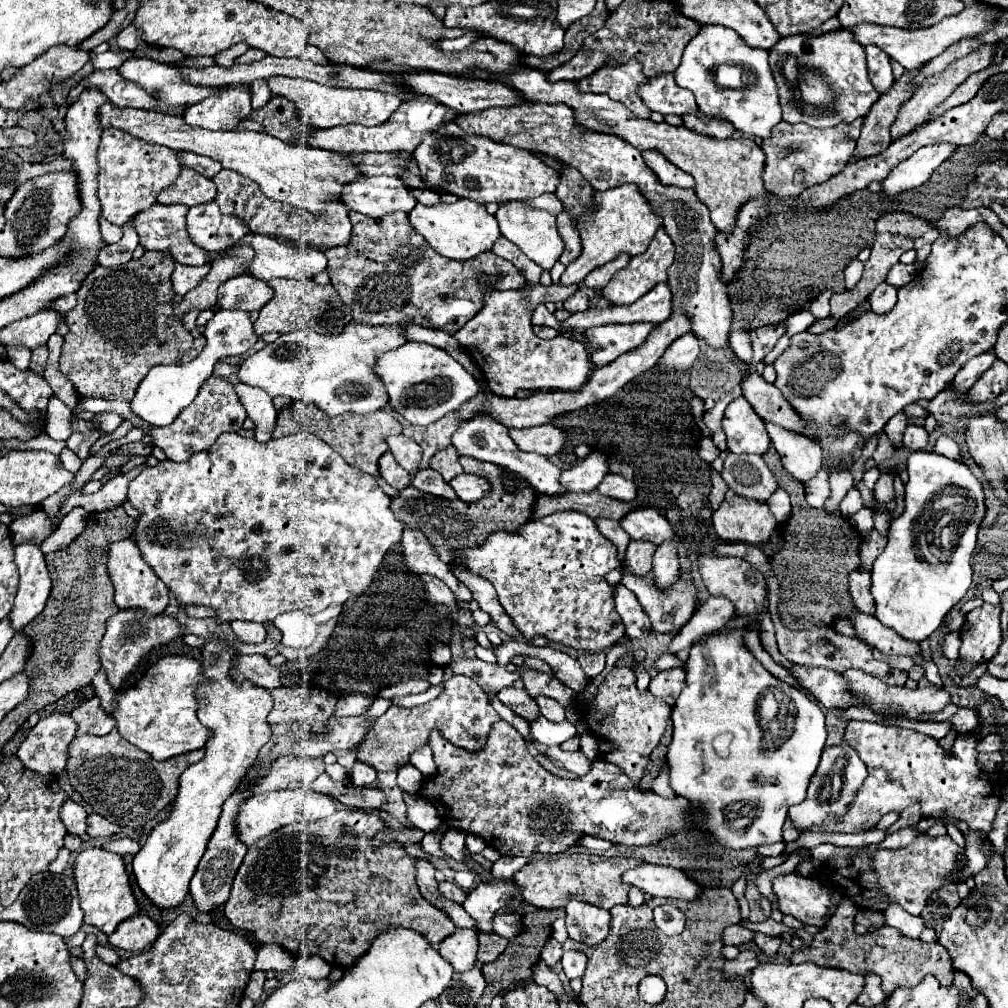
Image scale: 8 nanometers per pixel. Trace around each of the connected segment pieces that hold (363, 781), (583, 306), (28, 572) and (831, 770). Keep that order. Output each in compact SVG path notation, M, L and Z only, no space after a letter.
M355 762L353 766L353 772L351 772L351 782L357 784L357 786L369 786L375 778L377 778L377 770L375 768L369 768L369 764L361 764L361 762Z
M577 290L571 298L567 298L567 300L563 302L563 306L565 306L565 310L569 310L571 314L573 314L573 312L585 312L585 310L589 308L589 298L587 298L587 294L585 294L583 290Z
M25 542L15 546L15 564L19 568L21 580L9 618L11 626L21 632L21 628L45 608L51 590L51 578L45 566L45 556L37 542Z
M843 742L839 746L825 748L819 768L811 778L807 798L801 804L789 808L789 818L793 820L795 828L799 832L811 832L815 826L821 826L829 816L835 816L835 818L845 816L845 812L849 810L849 804L853 802L853 796L865 782L865 776L867 776L865 762L857 756L857 752L849 744Z

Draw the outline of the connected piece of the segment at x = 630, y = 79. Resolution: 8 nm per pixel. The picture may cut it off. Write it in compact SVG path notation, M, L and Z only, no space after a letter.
M629 60L625 64L605 64L605 68L599 68L597 72L593 72L593 76L585 76L585 80L575 80L581 92L609 94L613 100L625 104L635 116L649 118L651 110L637 94L637 86L641 82L645 82L645 76L637 60Z

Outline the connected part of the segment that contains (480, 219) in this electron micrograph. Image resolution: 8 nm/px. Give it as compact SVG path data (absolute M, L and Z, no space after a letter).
M457 200L455 204L435 206L417 204L409 212L409 222L415 228L415 232L421 234L427 240L427 244L433 246L433 250L437 250L437 254L455 260L469 260L481 252L487 252L493 248L495 240L501 238L495 216L491 216L483 204L477 204L473 200Z

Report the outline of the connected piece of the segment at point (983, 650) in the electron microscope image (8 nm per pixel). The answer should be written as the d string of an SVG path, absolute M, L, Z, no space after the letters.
M983 604L981 608L971 610L965 616L961 628L961 660L977 664L991 660L1001 646L1001 628L999 628L999 606Z

